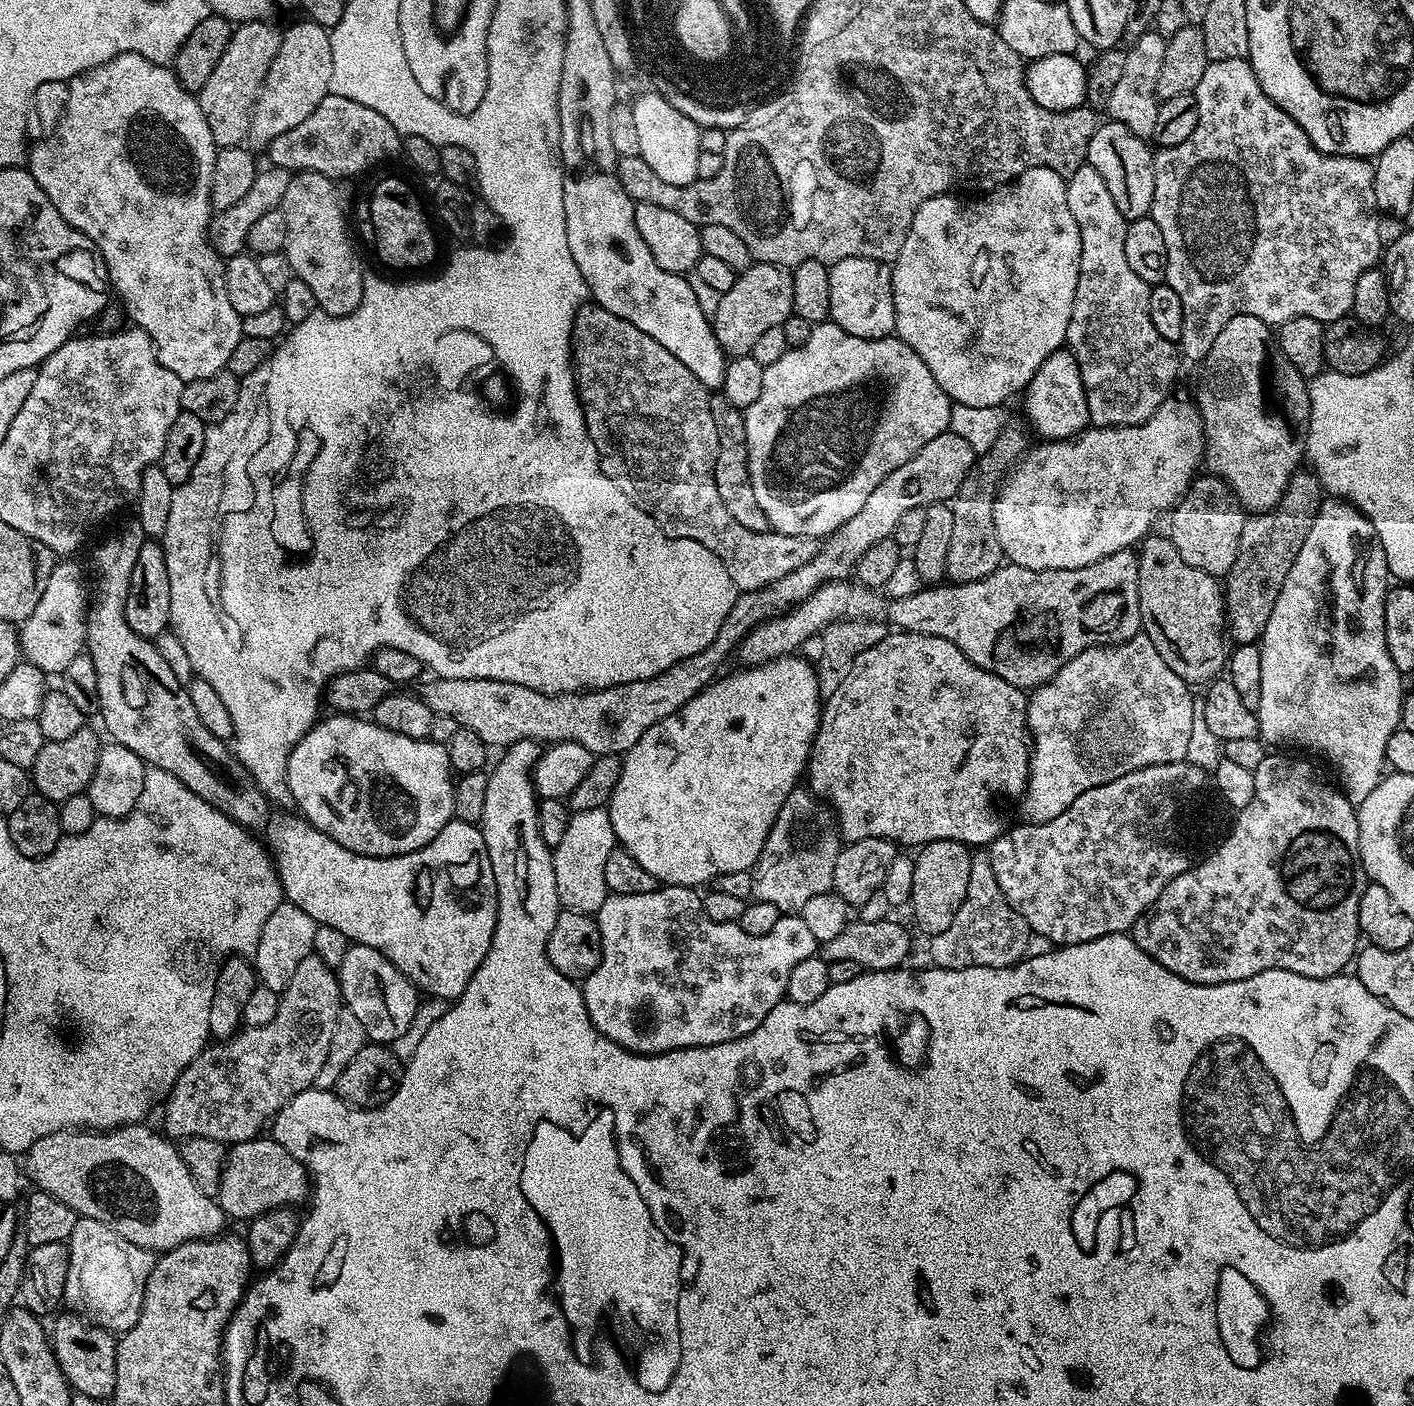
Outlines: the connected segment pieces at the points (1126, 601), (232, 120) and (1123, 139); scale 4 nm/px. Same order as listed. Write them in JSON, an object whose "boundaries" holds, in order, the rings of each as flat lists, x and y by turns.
{"boundaries":[[[1125,550,1074,570,1030,570,1026,566,1004,562,981,580,965,584,948,582,943,586,924,586,913,596,889,599,885,608,885,597,877,589,848,580,831,580,814,590,810,598,795,604,787,612,764,620,754,630,750,630,739,646,739,663,751,666,776,660,779,656,791,656,811,636,812,639,819,637,826,626,839,620,879,620,885,616,893,629,946,638,946,642,954,642,954,646,958,646,958,650,962,650,962,654,966,654,966,658,970,658,970,662,974,662,982,670,998,674,998,678,1019,688,1035,690,1054,678,1054,674,1058,674,1058,670,1062,670,1062,666,1066,666,1070,658,1082,654,1088,648,1125,644,1130,638,1141,635,1138,606,1139,561,1140,557,1135,551]],[[247,20,244,24,235,25,222,58,218,58,218,66,214,66,214,74,210,74,206,86,202,86,202,90,198,93,202,114,206,114,206,126,210,126,210,134,214,138,217,149,229,148,235,144,243,145,247,141,252,111,266,74,270,70,270,62,274,62,278,54,281,35,281,29,279,27,276,29,268,20]],[[1104,122,1097,127,1094,138,1090,138,1087,163,1091,164,1098,174,1102,174,1102,182,1106,182,1106,190,1110,190,1110,198,1114,198,1114,206,1122,210,1124,219,1137,220,1149,215,1154,198,1154,152,1149,141,1136,136,1126,126,1115,122]]]}

